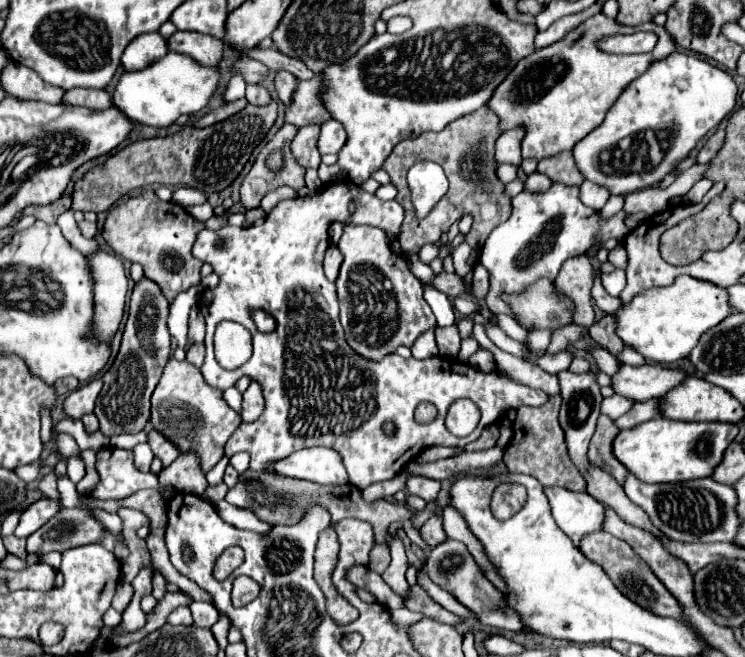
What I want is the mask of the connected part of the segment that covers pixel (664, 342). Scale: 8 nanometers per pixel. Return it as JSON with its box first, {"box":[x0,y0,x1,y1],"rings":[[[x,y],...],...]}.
{"box":[614,276,728,364],"rings":[[[678,276],[672,286],[640,292],[640,296],[634,296],[632,302],[614,312],[616,334],[622,338],[622,342],[656,364],[670,364],[686,358],[700,336],[708,328],[722,322],[728,314],[728,292],[692,276]]]}

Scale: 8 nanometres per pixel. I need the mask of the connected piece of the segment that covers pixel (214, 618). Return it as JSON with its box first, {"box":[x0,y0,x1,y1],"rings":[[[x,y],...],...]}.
{"box":[190,602,218,628],"rings":[[[190,602],[194,626],[212,628],[218,622],[218,610],[210,602]]]}

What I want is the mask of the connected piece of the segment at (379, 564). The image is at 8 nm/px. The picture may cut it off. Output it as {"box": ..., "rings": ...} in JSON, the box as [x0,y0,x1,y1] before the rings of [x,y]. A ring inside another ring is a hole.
{"box":[368,544,390,574],"rings":[[[374,544],[372,552],[370,552],[370,562],[368,562],[368,570],[382,574],[390,564],[390,548],[386,544]]]}

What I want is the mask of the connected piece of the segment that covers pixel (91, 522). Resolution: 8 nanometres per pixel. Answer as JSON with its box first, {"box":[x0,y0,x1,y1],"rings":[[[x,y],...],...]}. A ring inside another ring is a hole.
{"box":[28,510,104,552],"rings":[[[60,510],[44,528],[36,530],[28,538],[28,552],[66,552],[76,546],[98,542],[104,534],[104,526],[84,510]]]}

